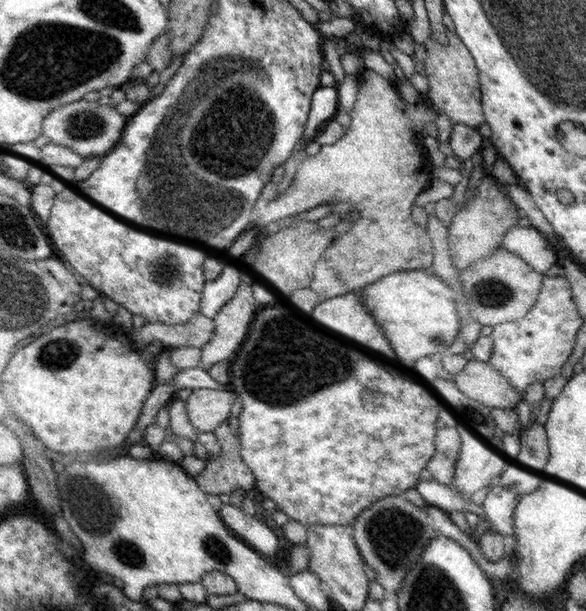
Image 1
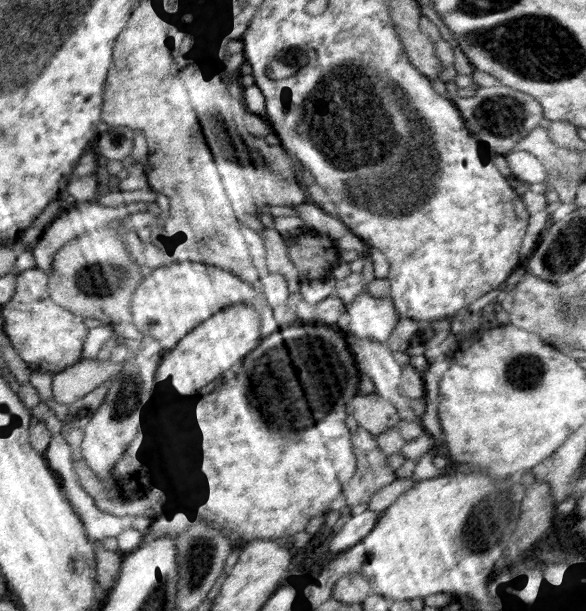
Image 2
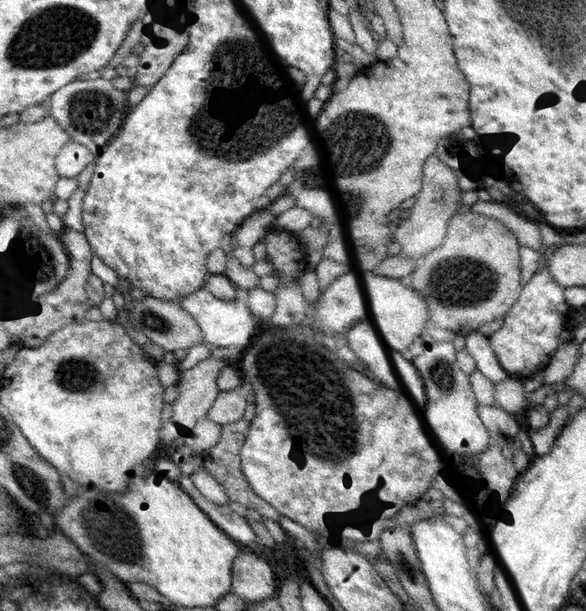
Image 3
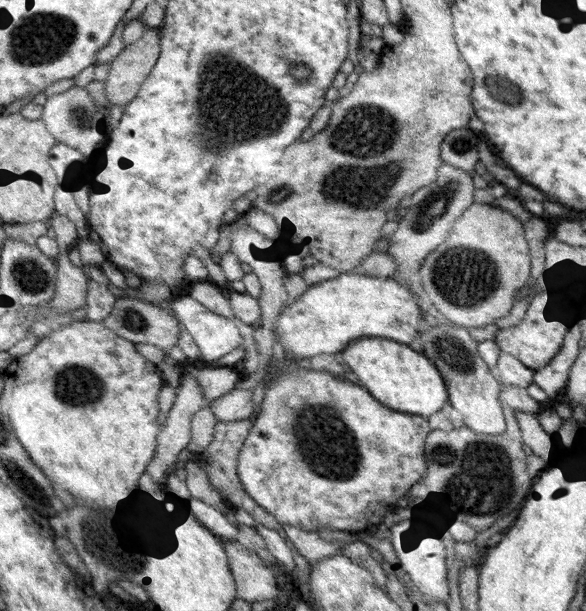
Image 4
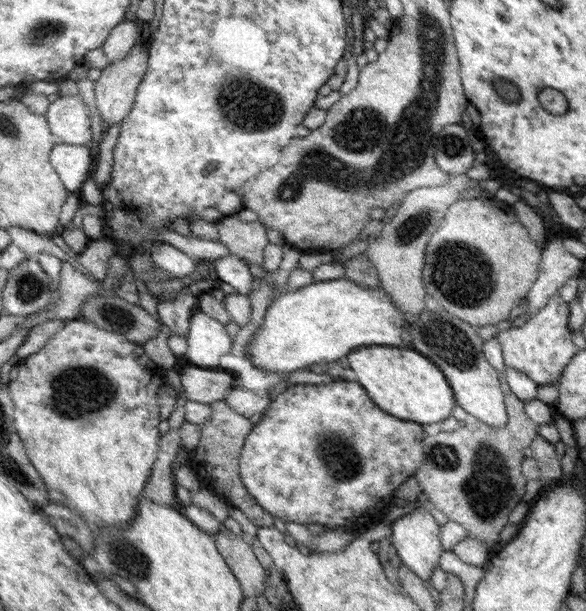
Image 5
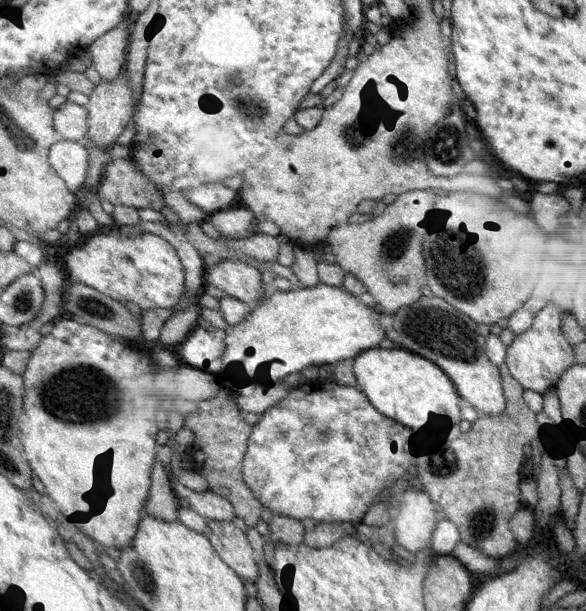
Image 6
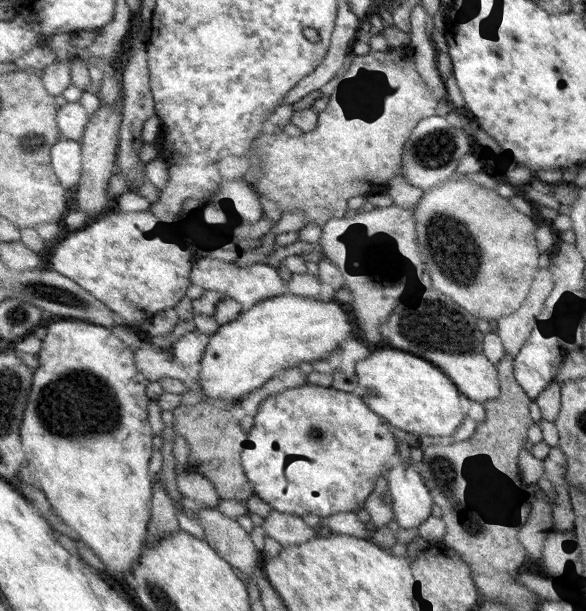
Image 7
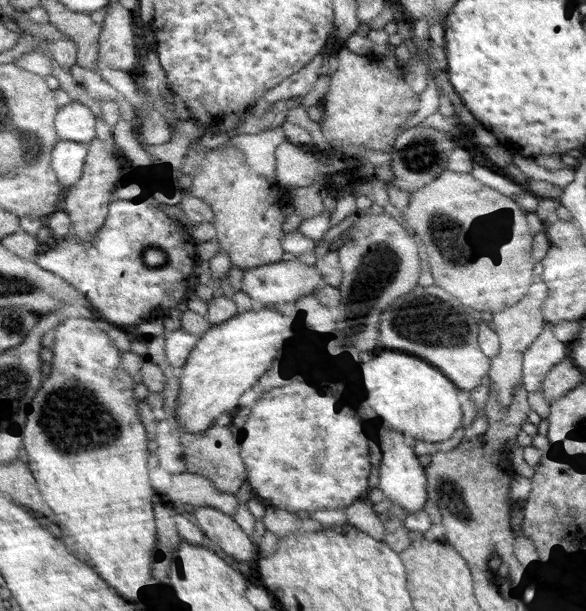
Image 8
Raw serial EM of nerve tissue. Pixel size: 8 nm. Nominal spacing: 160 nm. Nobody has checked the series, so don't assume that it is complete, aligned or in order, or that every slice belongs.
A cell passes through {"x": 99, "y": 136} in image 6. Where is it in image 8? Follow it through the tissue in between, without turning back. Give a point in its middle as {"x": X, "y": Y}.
{"x": 86, "y": 203}

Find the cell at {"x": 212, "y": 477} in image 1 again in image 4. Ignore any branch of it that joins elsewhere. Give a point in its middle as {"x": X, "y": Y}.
{"x": 219, "y": 461}

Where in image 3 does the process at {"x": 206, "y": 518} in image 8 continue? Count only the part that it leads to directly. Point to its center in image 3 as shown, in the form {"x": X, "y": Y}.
{"x": 253, "y": 581}

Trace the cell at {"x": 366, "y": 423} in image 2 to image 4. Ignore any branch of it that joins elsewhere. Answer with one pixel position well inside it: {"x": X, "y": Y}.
{"x": 234, "y": 406}

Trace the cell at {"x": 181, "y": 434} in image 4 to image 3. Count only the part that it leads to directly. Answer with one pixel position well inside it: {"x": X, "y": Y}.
{"x": 197, "y": 390}

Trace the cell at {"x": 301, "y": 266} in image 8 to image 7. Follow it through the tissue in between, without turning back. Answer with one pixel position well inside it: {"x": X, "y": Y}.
{"x": 247, "y": 286}

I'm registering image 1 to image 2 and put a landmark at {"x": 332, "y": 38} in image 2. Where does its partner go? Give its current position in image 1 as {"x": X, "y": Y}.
{"x": 250, "y": 42}

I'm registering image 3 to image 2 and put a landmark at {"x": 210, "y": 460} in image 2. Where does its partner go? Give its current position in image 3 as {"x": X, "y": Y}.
{"x": 388, "y": 453}

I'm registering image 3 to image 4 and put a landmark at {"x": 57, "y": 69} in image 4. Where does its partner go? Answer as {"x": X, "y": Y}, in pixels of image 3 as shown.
{"x": 68, "y": 63}

